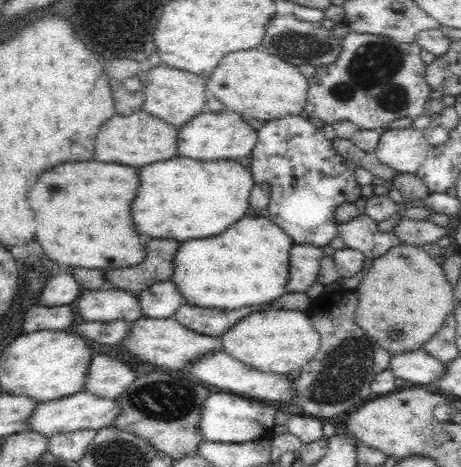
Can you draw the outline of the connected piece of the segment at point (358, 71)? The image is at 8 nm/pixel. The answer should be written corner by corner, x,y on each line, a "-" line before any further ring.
349,31
341,38
340,55
336,61
316,66
314,76
307,79
308,93
304,114
324,121
326,125
346,120
356,125
359,130
383,130
397,119
414,119
427,115
426,103
433,89
425,78
427,65
420,59
421,51
421,47
415,41
396,42
383,35

